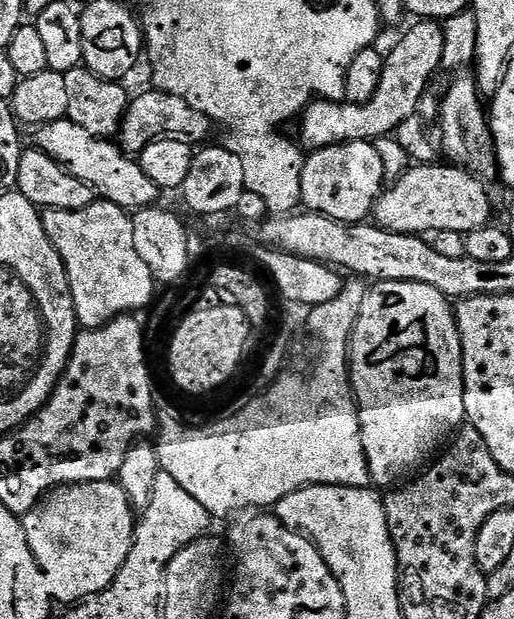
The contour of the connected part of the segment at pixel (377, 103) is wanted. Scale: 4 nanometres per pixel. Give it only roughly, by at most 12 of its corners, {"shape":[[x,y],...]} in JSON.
{"shape":[[435,19],[385,55],[367,102],[311,101],[307,151],[381,140],[417,115],[442,66]]}

